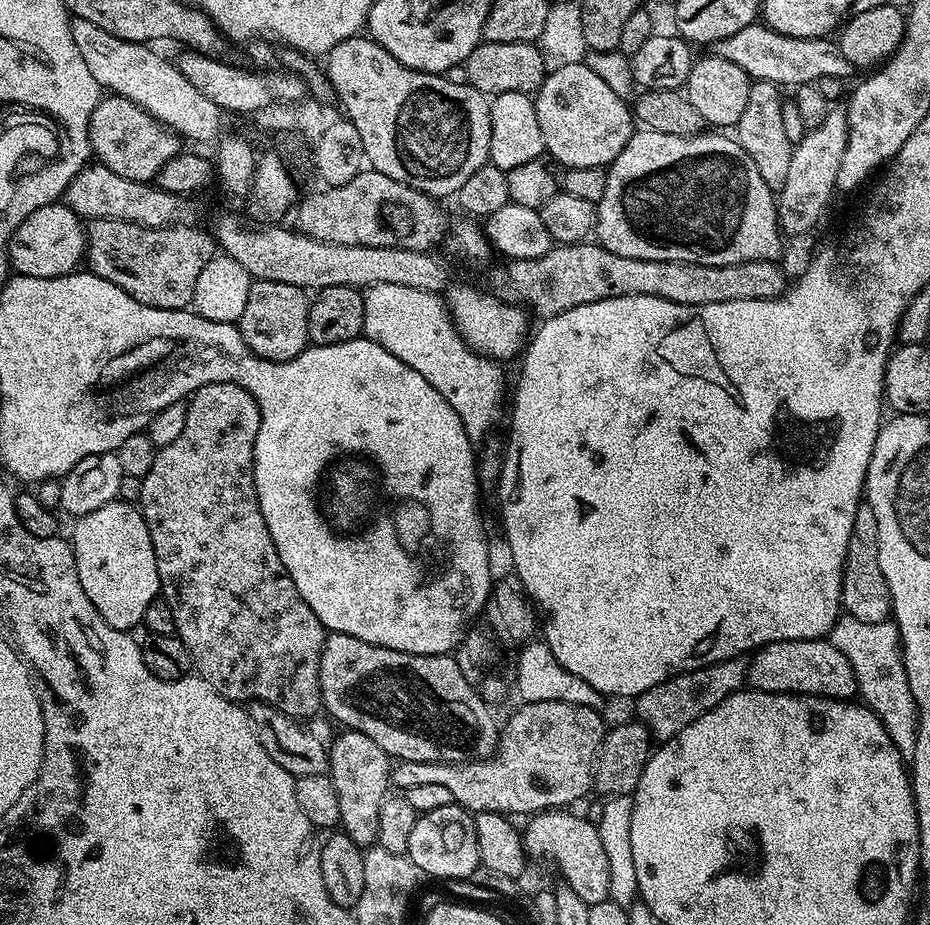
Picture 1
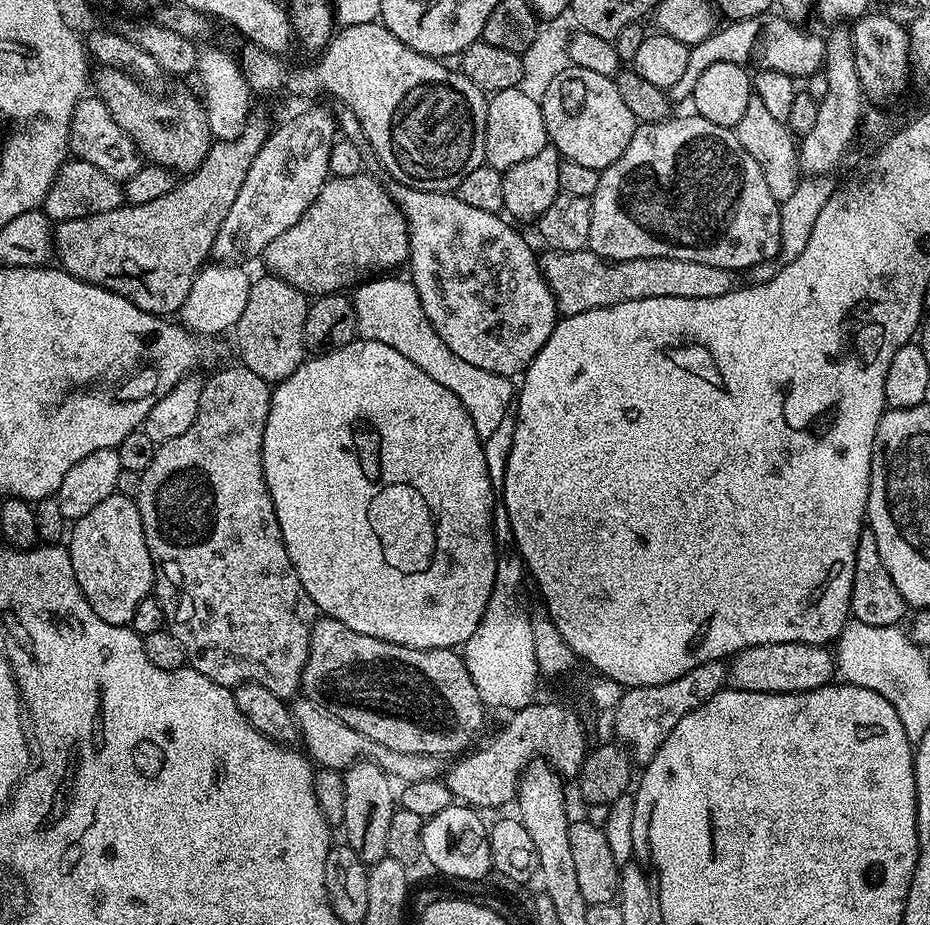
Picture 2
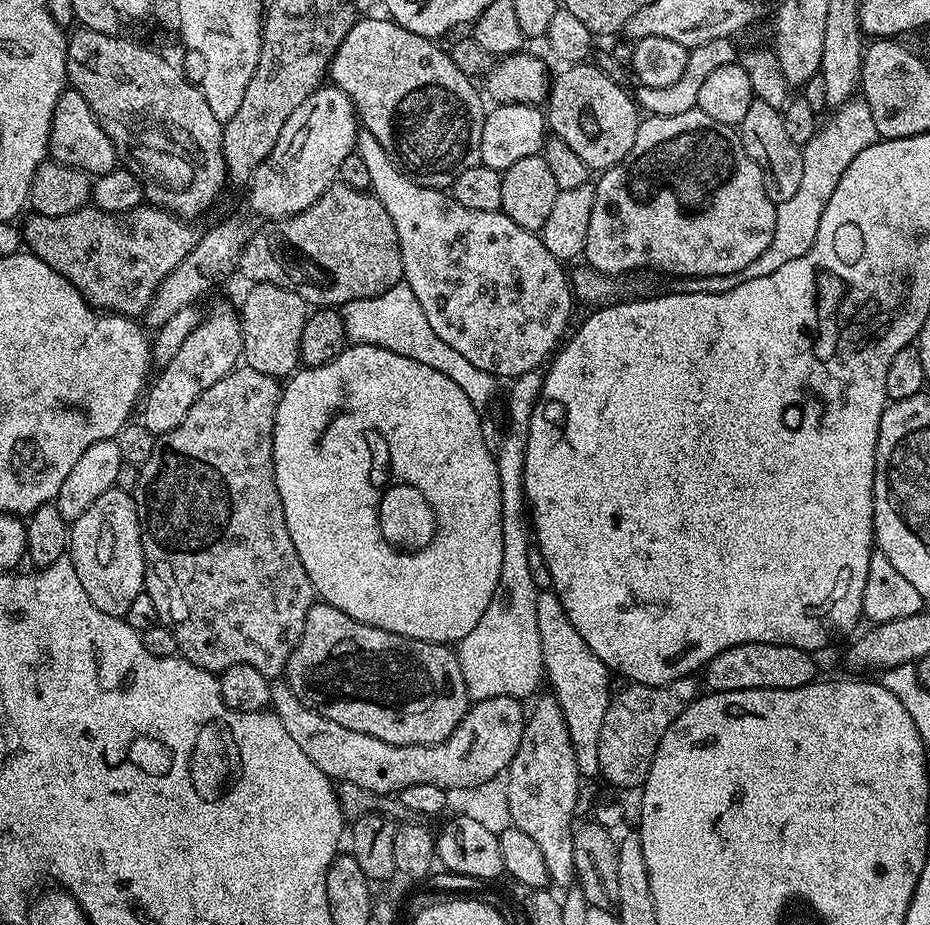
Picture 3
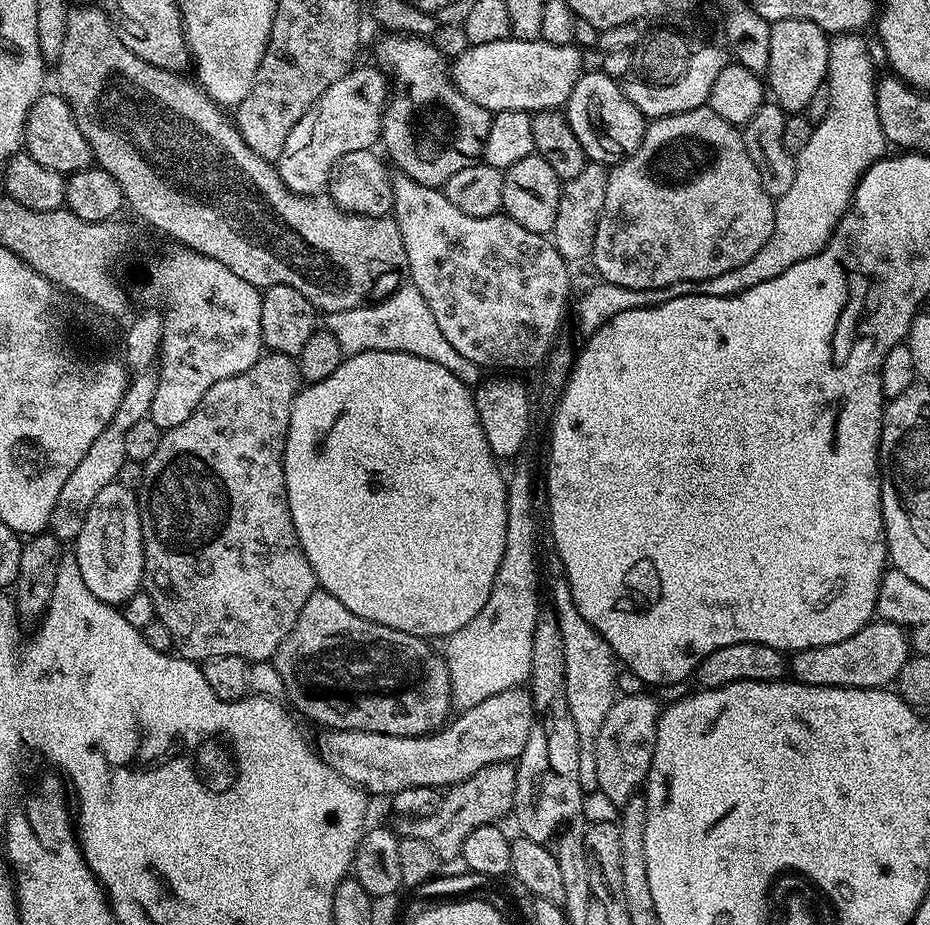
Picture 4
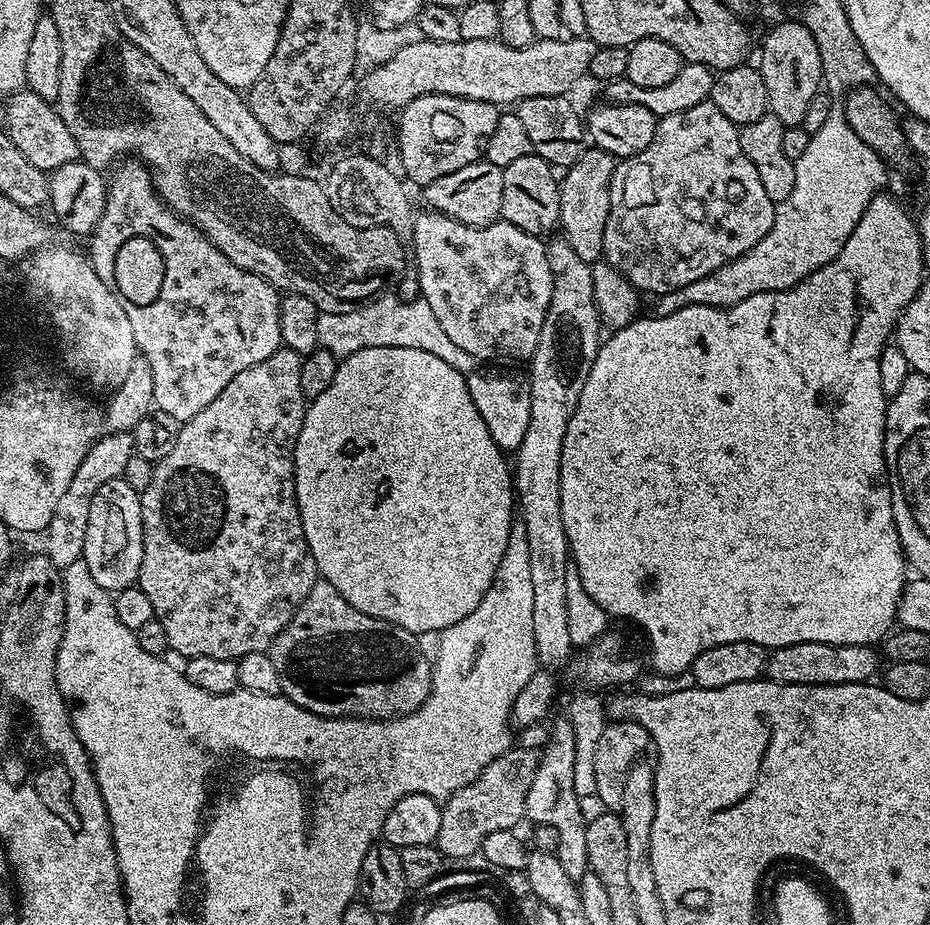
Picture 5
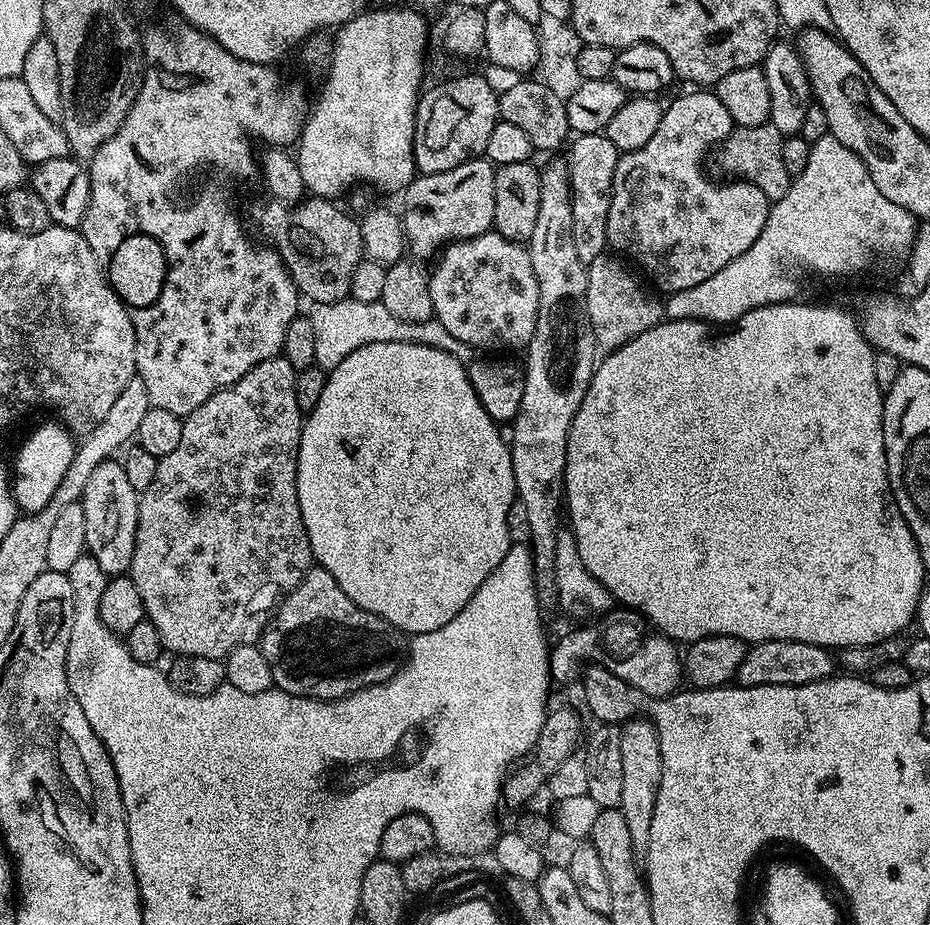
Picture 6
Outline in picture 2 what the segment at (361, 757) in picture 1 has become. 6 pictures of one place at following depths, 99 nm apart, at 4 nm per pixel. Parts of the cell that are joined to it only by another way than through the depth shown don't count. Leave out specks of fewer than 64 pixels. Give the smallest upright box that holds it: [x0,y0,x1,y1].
[343,760,398,865]

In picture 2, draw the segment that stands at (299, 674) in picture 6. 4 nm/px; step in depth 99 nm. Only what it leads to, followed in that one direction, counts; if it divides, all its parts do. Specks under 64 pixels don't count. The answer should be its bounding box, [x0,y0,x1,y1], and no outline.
[300,615,486,758]

